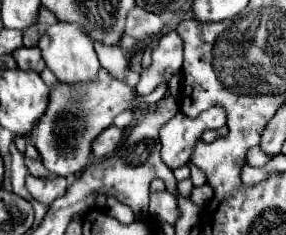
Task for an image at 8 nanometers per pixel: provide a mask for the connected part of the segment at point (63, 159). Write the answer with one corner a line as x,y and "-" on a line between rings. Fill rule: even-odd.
105,69
99,71
99,77
95,81
77,87
59,81
51,89
49,109
45,111
45,115
39,119
37,127
31,133
31,139
41,153
45,169
57,177
81,173
89,163
91,141
113,123
115,115
137,107
137,103
133,103
133,95
135,89
113,79

